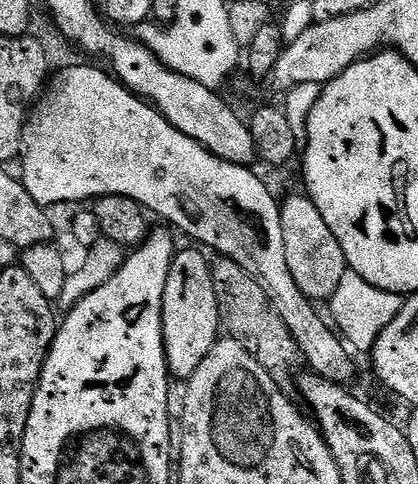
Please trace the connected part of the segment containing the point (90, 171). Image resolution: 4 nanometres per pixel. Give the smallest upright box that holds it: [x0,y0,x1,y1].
[18,65,356,386]

